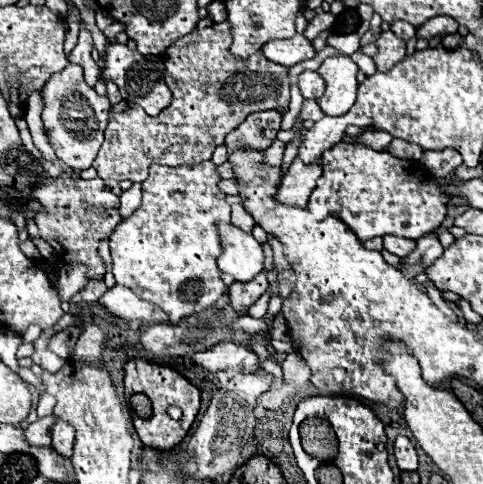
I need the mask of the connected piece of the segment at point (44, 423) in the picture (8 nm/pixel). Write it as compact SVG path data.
M42 417L34 423L30 423L22 433L28 445L32 447L48 447L50 445L50 425L54 423L54 417Z

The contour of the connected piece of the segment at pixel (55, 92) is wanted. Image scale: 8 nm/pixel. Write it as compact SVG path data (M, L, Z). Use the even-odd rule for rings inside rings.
M68 63L60 73L54 73L48 79L48 85L44 85L42 89L42 97L44 97L42 121L44 121L44 129L48 131L50 145L68 167L78 171L88 169L92 165L102 145L104 127L110 111L108 97L96 95L96 91L86 85L82 71L84 69L80 69L80 65Z

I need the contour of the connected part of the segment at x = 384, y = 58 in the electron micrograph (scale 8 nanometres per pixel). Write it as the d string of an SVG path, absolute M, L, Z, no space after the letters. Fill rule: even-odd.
M392 31L380 33L376 45L378 45L378 53L374 55L374 63L378 71L388 71L406 57L406 43L398 39Z

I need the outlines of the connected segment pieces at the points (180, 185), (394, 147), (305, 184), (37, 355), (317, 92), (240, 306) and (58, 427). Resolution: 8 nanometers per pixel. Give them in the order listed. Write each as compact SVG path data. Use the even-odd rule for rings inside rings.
M204 161L200 165L150 165L150 175L142 183L142 205L124 221L118 223L116 231L110 235L110 251L112 251L112 273L116 283L130 287L138 293L138 297L158 305L166 315L170 325L178 325L184 317L196 315L216 305L216 301L224 295L226 285L220 279L220 271L216 267L216 259L222 253L218 223L230 223L230 205L226 203L226 195L218 189L220 175L212 161Z
M392 139L392 143L388 145L386 149L388 153L392 153L394 157L400 157L400 159L412 159L412 161L420 161L424 149L420 149L418 145L412 145L404 139Z
M294 159L288 173L284 175L280 187L276 189L274 199L284 205L302 205L306 207L312 189L316 187L316 179L322 175L320 161L312 165L304 165L300 159Z
M36 341L34 347L36 347L36 351L34 351L34 355L32 355L32 361L34 361L36 365L40 365L44 371L58 373L58 371L66 365L66 359L58 357L58 355L54 355L52 351L46 349L46 341Z
M302 71L298 85L304 99L320 99L326 89L324 79L318 75L318 71Z
M264 271L248 283L232 283L230 285L230 305L238 315L246 315L248 307L260 299L260 295L268 289L268 279Z
M56 419L56 423L52 425L52 447L64 455L64 457L72 457L72 447L74 447L74 429L64 421L64 419Z

